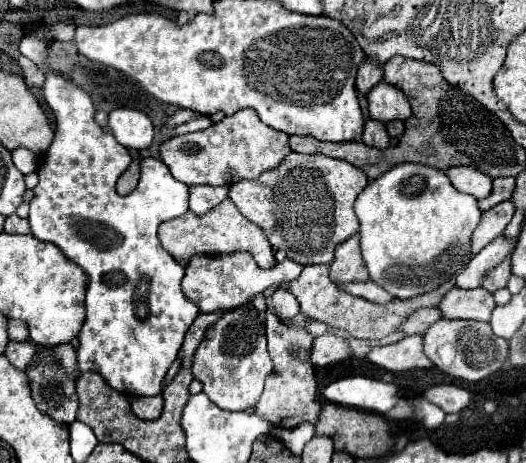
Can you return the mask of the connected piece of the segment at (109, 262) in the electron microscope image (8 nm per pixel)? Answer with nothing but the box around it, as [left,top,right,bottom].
[19,31,201,397]

